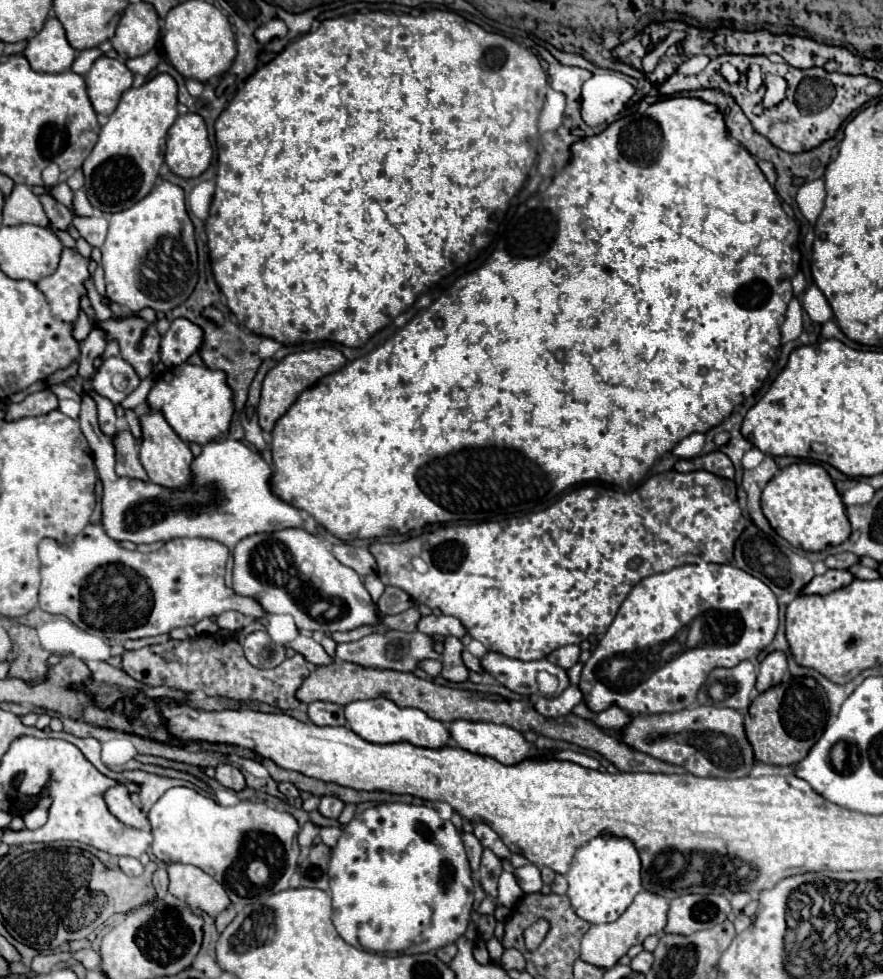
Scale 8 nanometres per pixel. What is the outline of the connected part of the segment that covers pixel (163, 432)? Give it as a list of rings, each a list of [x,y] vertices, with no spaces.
[[[145,406],[145,410],[139,414],[139,422],[141,422],[139,460],[141,460],[149,480],[155,484],[169,486],[169,488],[187,488],[187,484],[191,484],[189,464],[193,460],[193,454],[191,454],[187,442],[183,442],[177,436],[177,432],[167,424],[163,414],[159,410],[153,410],[151,406]]]

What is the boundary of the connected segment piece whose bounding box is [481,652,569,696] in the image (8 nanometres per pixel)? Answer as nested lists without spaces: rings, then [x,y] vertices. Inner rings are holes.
[[[487,652],[481,658],[481,668],[485,674],[493,676],[499,684],[503,684],[505,688],[521,694],[521,696],[531,696],[531,694],[539,694],[535,676],[541,670],[547,670],[549,674],[555,674],[559,678],[559,686],[557,692],[563,692],[563,688],[567,688],[569,678],[567,672],[555,664],[551,664],[549,660],[533,660],[533,662],[523,662],[517,658],[509,658],[501,652]]]

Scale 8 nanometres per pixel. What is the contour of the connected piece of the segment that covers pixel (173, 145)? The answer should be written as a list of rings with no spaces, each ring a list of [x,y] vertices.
[[[187,112],[175,120],[167,132],[167,166],[183,178],[197,178],[211,164],[211,144],[207,126],[195,112]]]

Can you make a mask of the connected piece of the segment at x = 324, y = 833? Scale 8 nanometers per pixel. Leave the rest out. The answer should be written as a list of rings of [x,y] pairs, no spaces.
[[[329,826],[329,828],[321,828],[321,834],[319,834],[321,842],[323,842],[323,844],[327,844],[327,846],[331,846],[331,848],[333,848],[333,846],[337,844],[339,836],[341,836],[341,828],[339,828],[339,826]]]

